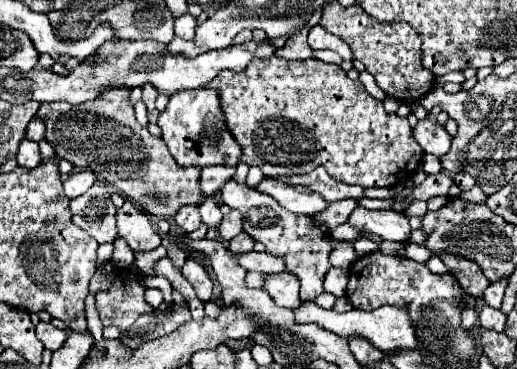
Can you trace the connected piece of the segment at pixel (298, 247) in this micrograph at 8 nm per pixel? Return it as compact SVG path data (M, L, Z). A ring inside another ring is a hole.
M229 180L221 190L223 202L229 208L235 208L243 214L243 232L249 234L253 240L265 244L267 252L273 256L281 256L287 260L287 272L293 272L301 280L301 298L303 302L315 300L319 294L323 294L323 278L329 264L329 254L333 246L329 244L329 236L323 234L319 228L313 226L313 220L301 214L291 214L275 198L269 194L257 192L249 188L247 184L237 184L235 180Z

